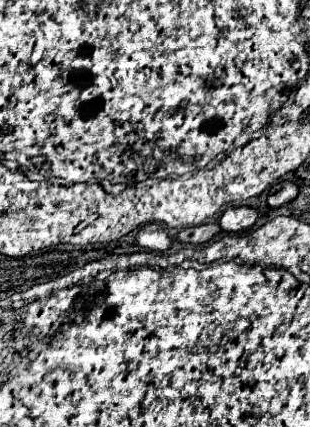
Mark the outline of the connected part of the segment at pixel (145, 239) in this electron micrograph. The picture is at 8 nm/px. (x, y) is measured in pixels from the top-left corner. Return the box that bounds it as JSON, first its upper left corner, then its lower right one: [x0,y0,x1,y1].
[136,223,170,251]

